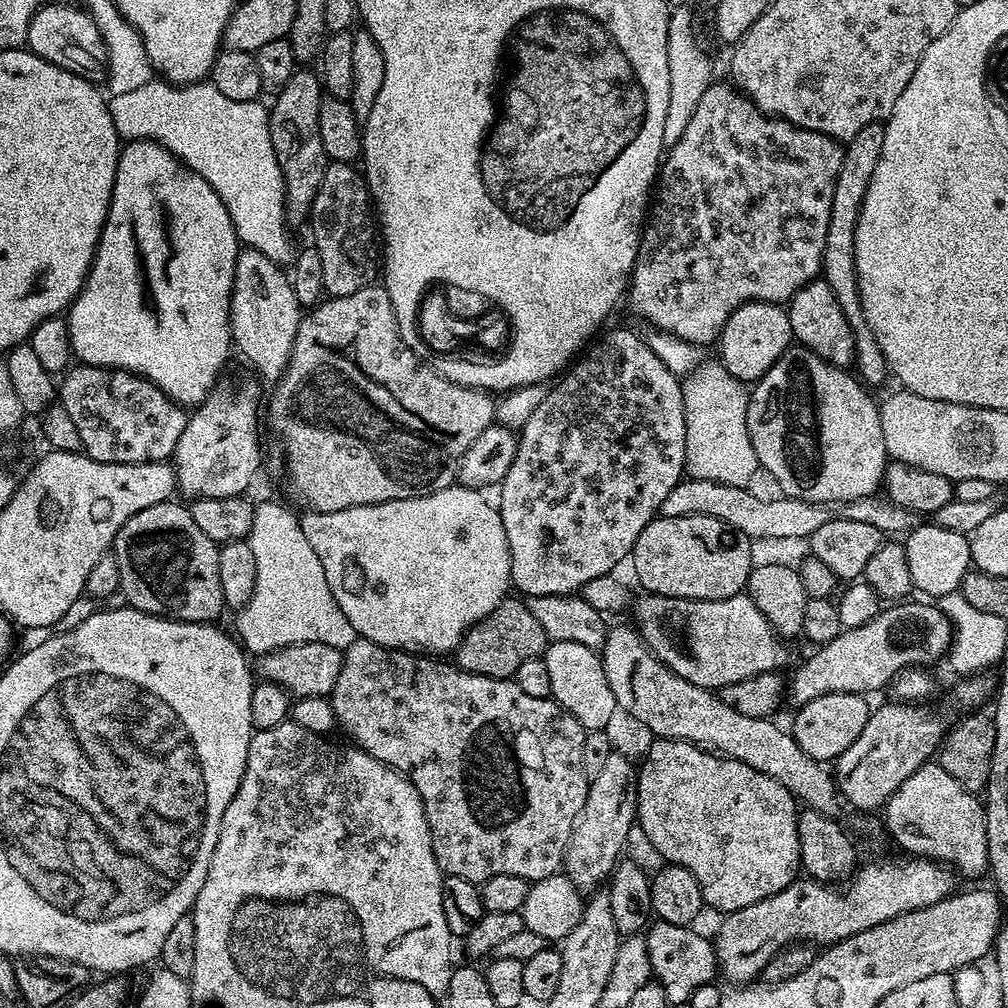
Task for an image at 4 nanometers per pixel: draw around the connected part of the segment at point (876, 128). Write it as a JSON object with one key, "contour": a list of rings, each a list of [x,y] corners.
{"contour":[[[873,122],[862,126],[862,130],[858,130],[858,134],[854,134],[854,138],[846,142],[842,170],[838,170],[838,182],[834,186],[834,206],[830,206],[830,226],[826,234],[826,250],[822,269],[822,278],[828,283],[830,290],[834,290],[838,298],[838,306],[842,306],[842,314],[846,314],[846,322],[850,322],[852,327],[852,333],[856,339],[854,368],[859,379],[868,386],[880,384],[884,379],[889,379],[890,373],[886,358],[864,317],[864,311],[860,305],[860,293],[856,291],[854,237],[860,204],[864,200],[864,192],[868,189],[870,178],[874,174],[874,166],[878,166],[883,141],[884,124]]]}

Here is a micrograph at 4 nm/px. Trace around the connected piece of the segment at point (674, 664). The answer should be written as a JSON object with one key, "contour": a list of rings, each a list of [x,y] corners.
{"contour":[[[747,594],[731,596],[725,600],[687,600],[669,596],[641,595],[636,604],[634,627],[653,654],[674,674],[686,678],[703,688],[719,690],[734,682],[754,678],[759,672],[775,672],[783,669],[788,660],[788,648],[777,636],[762,610]]]}

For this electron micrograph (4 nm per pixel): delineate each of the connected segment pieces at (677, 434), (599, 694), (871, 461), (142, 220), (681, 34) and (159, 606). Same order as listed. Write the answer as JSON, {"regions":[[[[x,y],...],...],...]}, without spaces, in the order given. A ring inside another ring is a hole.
{"regions":[[[[616,328],[613,332],[607,332],[605,331],[549,387],[546,398],[542,398],[538,410],[534,410],[531,418],[526,418],[526,426],[519,429],[518,432],[514,462],[510,462],[510,470],[506,470],[506,478],[498,485],[498,491],[500,491],[498,507],[502,526],[506,530],[506,542],[510,550],[512,584],[515,591],[517,588],[518,591],[524,592],[520,594],[525,597],[563,596],[567,598],[579,593],[592,578],[611,573],[614,569],[612,567],[619,560],[627,561],[632,555],[632,547],[636,544],[638,534],[642,534],[642,530],[646,530],[649,522],[661,511],[663,502],[666,501],[666,496],[670,490],[673,490],[685,475],[684,459],[686,458],[687,434],[681,377],[672,373],[665,362],[662,362],[661,358],[654,354],[647,339],[640,338],[639,340],[634,333],[627,332],[624,328]]],[[[553,640],[545,648],[543,658],[550,670],[551,699],[562,705],[585,730],[607,729],[618,709],[614,690],[610,690],[610,682],[606,682],[604,664],[597,649],[587,648],[578,642]]],[[[790,346],[753,388],[746,414],[750,442],[759,467],[772,473],[785,497],[808,503],[840,502],[873,495],[883,485],[890,457],[882,438],[880,410],[871,391],[848,368],[834,366],[808,348]]],[[[155,140],[127,141],[121,147],[120,161],[116,163],[112,201],[96,247],[96,256],[92,259],[88,276],[84,280],[84,289],[77,294],[66,312],[73,357],[80,364],[90,364],[93,368],[118,368],[121,372],[132,372],[135,376],[142,376],[162,389],[181,406],[199,405],[208,397],[209,392],[217,387],[216,379],[219,378],[228,355],[234,352],[231,332],[231,296],[235,282],[235,264],[238,262],[241,249],[240,235],[236,233],[234,222],[226,206],[222,206],[222,198],[214,194],[214,186],[210,186],[206,178],[187,168],[170,149],[162,147]]],[[[673,7],[669,11],[666,52],[670,62],[670,107],[666,110],[664,143],[671,146],[678,142],[678,138],[682,138],[686,122],[690,122],[694,110],[698,110],[698,102],[702,102],[702,94],[706,94],[709,85],[714,82],[712,64],[696,37],[696,20],[690,9]]],[[[177,502],[155,504],[146,510],[138,510],[134,518],[122,526],[116,535],[114,555],[118,562],[120,575],[119,592],[126,594],[129,605],[151,616],[162,616],[166,620],[181,620],[206,624],[219,621],[219,616],[226,612],[222,582],[218,578],[218,545],[194,523],[191,511]]]]}

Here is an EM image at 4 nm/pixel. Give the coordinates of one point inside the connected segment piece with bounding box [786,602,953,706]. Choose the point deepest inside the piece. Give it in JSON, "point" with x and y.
{"point":[902,636]}

